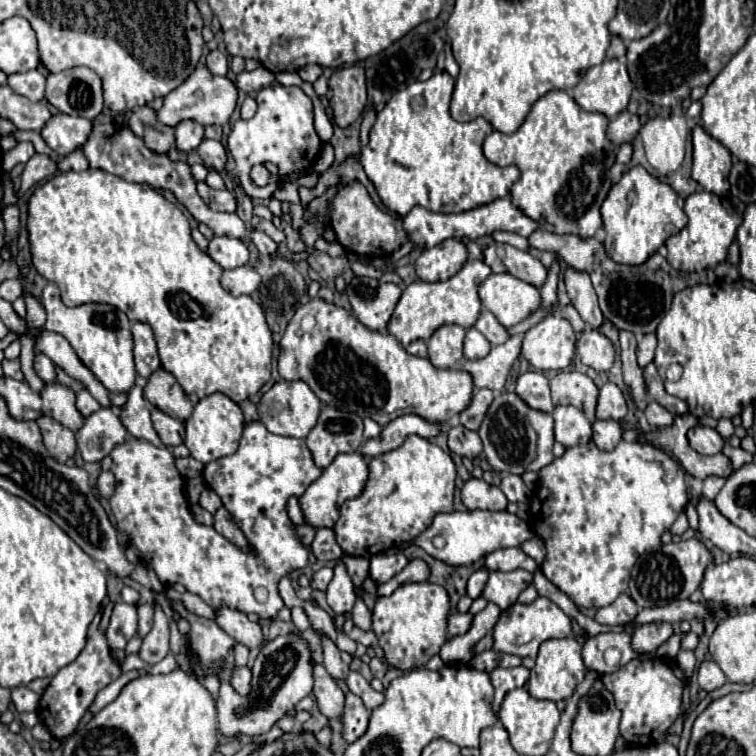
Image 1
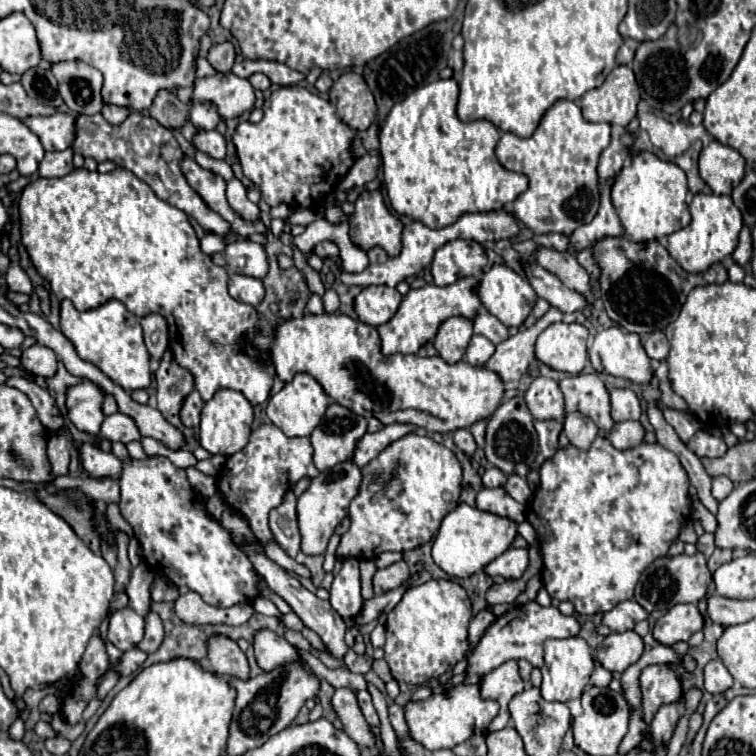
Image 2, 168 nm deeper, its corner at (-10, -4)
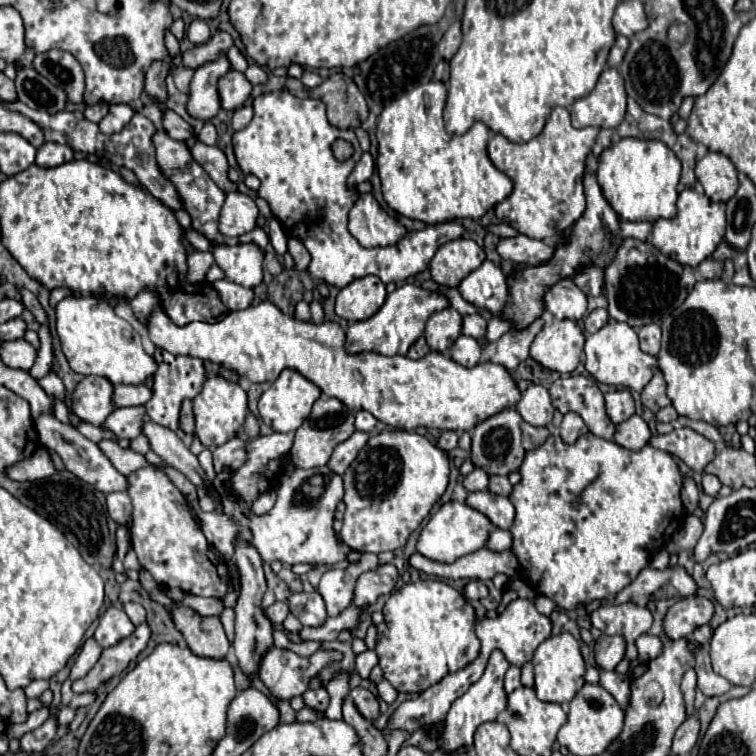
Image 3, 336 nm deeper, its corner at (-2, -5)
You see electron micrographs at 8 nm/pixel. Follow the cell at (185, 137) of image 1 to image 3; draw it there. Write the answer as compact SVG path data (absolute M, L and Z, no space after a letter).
M226 53L196 69L190 83L190 99L188 99L188 113L192 117L208 121L222 109L218 95L218 81L228 71L230 71L230 61Z

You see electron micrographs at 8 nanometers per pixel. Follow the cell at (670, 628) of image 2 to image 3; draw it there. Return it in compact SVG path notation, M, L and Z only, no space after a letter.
M690 595L676 601L664 619L664 633L670 639L692 635L700 625L706 625L714 615L714 603L700 595Z

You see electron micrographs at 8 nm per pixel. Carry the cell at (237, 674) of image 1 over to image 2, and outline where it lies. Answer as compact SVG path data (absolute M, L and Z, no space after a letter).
M224 636L210 638L208 660L214 666L216 674L234 676L234 678L240 678L240 680L250 678L250 666L248 666L246 654L238 648L236 642L232 642Z

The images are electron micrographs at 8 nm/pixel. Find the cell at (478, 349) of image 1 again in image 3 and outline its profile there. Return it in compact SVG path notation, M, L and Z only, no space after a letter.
M460 335L454 341L452 349L450 349L450 357L456 363L464 365L464 367L474 367L480 361L480 351L482 351L482 347L480 347L480 343L476 339L470 339L466 335Z

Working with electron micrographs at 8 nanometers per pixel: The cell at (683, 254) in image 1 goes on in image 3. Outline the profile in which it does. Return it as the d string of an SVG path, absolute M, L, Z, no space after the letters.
M684 189L678 195L678 213L672 219L658 219L654 221L652 229L652 243L662 251L664 255L676 259L682 265L696 267L704 259L708 259L718 243L724 239L726 229L726 215L724 215L724 203L714 203L706 195L696 193L694 189Z

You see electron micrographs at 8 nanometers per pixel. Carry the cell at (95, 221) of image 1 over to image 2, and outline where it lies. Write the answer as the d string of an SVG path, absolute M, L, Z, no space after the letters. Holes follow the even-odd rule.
M78 168L62 178L36 178L24 188L18 206L22 244L38 274L48 280L60 300L72 300L76 310L92 310L108 300L120 300L138 318L162 314L168 322L174 360L194 376L194 388L204 402L222 388L242 392L252 406L268 400L274 382L270 362L272 330L262 324L254 306L238 302L228 294L228 270L216 266L210 256L200 250L200 240L188 216L160 200L146 182L124 168L106 174ZM246 346L252 346L256 356L250 356Z

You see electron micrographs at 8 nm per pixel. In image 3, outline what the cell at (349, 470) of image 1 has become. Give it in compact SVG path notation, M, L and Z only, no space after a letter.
M314 467L314 469L294 469L292 473L284 473L276 485L276 503L274 507L266 513L266 515L254 515L238 497L228 495L222 499L224 505L224 513L226 515L234 515L240 523L246 523L246 527L250 527L252 533L252 545L254 549L260 553L262 561L272 563L272 561L280 561L284 565L294 565L294 563L310 563L314 567L318 565L336 565L340 561L346 559L348 555L348 547L342 545L338 541L338 535L332 527L334 521L334 509L338 505L338 501L344 495L344 487L342 487L342 477L336 475L334 471L330 471L328 467Z

